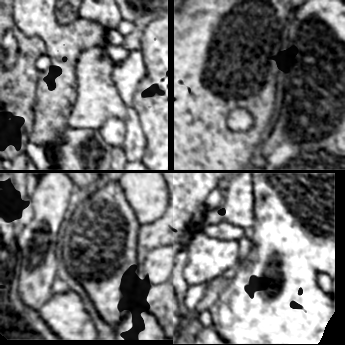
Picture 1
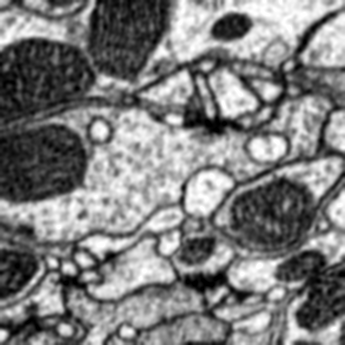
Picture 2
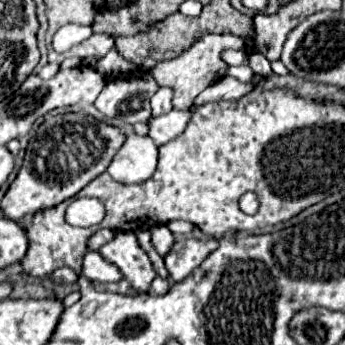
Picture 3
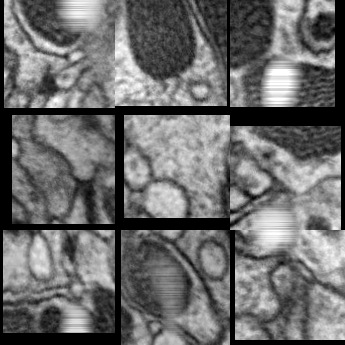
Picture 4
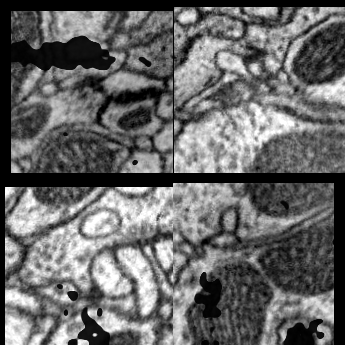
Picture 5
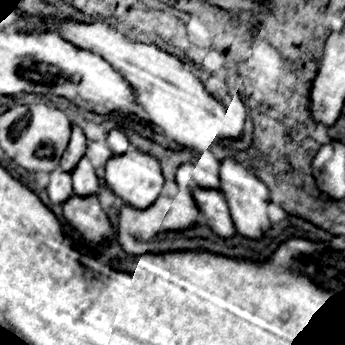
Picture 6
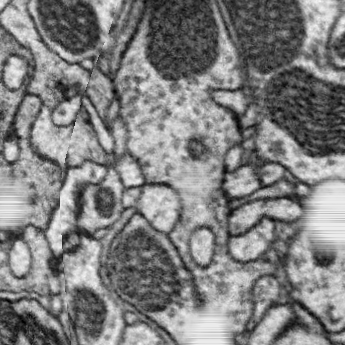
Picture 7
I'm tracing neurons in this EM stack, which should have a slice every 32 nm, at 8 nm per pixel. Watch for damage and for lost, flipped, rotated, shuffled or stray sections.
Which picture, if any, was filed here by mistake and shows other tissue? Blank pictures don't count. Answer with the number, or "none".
6

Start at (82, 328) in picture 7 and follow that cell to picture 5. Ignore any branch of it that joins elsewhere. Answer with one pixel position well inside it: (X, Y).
(15, 133)

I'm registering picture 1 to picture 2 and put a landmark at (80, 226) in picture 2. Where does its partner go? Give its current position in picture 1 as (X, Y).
(154, 66)

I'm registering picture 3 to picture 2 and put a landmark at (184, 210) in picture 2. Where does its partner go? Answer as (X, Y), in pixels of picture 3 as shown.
(155, 137)

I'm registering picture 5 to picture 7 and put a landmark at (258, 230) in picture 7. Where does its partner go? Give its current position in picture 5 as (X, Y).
(124, 278)

